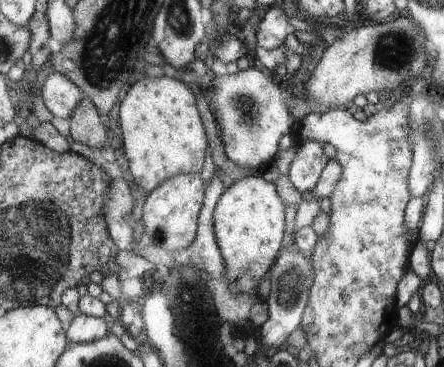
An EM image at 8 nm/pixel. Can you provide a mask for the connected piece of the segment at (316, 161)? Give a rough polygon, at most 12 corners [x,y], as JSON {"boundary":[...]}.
{"boundary":[[304,140],[288,177],[303,193],[313,190],[329,158],[323,144]]}

